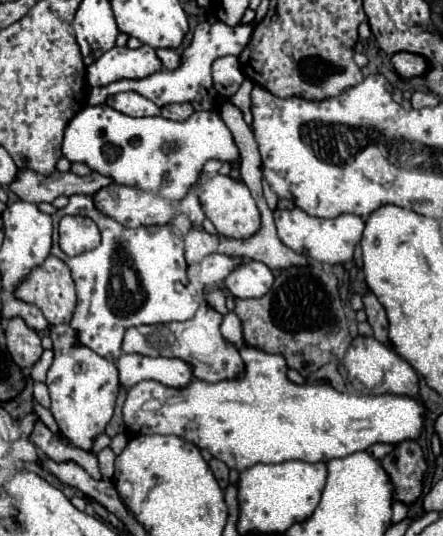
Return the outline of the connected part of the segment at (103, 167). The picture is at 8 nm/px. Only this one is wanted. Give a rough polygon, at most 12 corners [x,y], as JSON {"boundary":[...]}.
{"boundary":[[108,104],[68,122],[62,154],[166,200],[206,160],[239,158],[214,110],[176,122]]}

